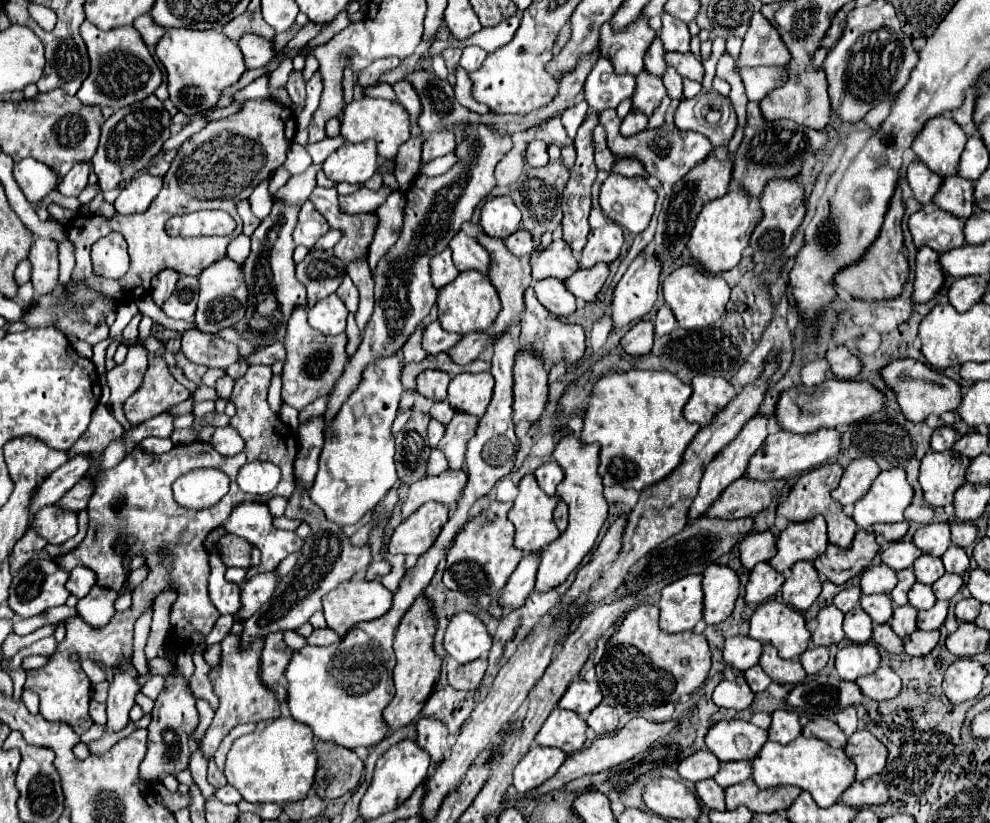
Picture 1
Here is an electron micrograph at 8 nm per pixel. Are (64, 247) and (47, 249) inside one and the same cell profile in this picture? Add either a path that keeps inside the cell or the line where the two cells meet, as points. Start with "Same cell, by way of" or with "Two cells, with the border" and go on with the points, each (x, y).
Two cells, with the border (58, 244), (58, 259), (60, 262), (58, 275), (59, 288)

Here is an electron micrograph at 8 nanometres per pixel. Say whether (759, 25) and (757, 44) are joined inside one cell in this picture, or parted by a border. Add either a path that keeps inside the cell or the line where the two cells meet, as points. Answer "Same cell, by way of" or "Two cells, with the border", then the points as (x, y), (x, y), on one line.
Same cell, by way of (752, 34)

